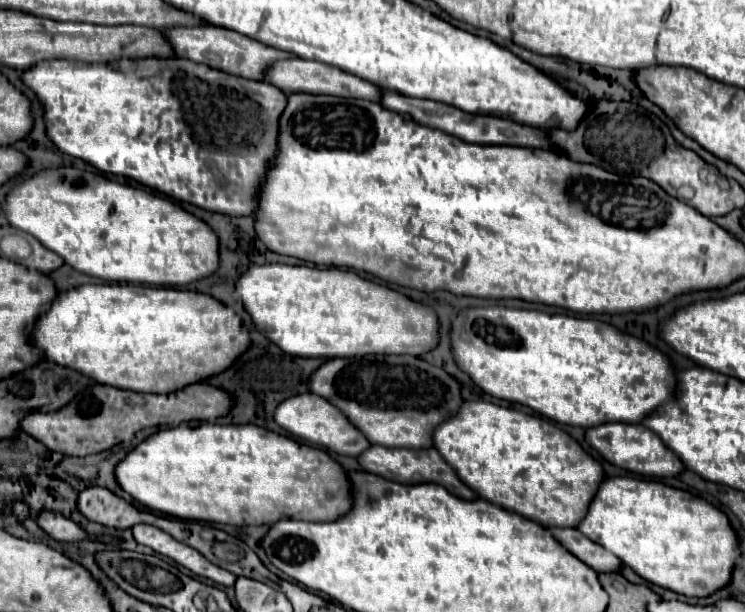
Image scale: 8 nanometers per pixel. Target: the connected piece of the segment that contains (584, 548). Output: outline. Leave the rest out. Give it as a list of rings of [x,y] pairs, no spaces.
[[[548,528],[552,536],[566,546],[576,558],[580,558],[584,564],[594,568],[596,572],[616,572],[620,566],[620,560],[614,554],[608,554],[600,544],[588,540],[576,528]]]

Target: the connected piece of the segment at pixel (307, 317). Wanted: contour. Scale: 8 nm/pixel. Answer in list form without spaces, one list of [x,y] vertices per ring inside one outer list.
[[[254,264],[250,266],[238,280],[236,280],[236,288],[238,298],[244,306],[244,310],[250,314],[254,326],[258,332],[262,332],[268,340],[272,340],[272,344],[276,344],[278,348],[284,348],[284,352],[292,354],[292,356],[304,356],[304,358],[350,358],[350,356],[366,356],[366,354],[412,354],[412,356],[420,356],[422,352],[430,350],[436,346],[438,342],[438,318],[432,312],[432,308],[422,306],[422,304],[414,304],[412,300],[408,300],[404,294],[394,292],[382,284],[370,282],[360,278],[356,272],[350,270],[340,270],[340,268],[310,268],[310,266],[288,266],[288,264]]]

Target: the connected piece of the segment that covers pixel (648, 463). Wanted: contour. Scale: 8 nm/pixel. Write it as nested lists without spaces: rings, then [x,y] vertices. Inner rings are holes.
[[[604,422],[600,426],[586,428],[584,438],[610,464],[636,472],[636,474],[642,474],[642,476],[674,476],[684,468],[682,462],[676,458],[676,454],[668,452],[668,448],[664,448],[662,440],[654,432],[648,432],[648,428],[644,428],[642,424]]]

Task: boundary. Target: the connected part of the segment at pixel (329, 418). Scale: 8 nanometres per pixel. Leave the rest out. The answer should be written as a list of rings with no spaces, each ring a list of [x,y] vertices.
[[[298,394],[298,396],[284,400],[284,404],[280,404],[280,408],[276,408],[274,420],[290,434],[294,434],[302,440],[308,440],[314,446],[336,452],[340,456],[358,456],[364,448],[370,446],[370,442],[344,418],[344,414],[338,412],[338,408],[334,408],[330,402],[322,400],[316,394]]]

